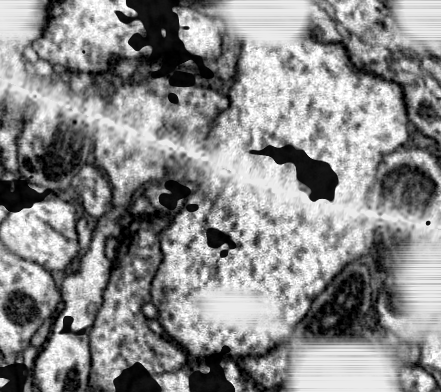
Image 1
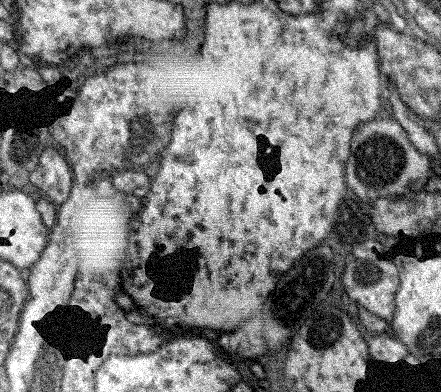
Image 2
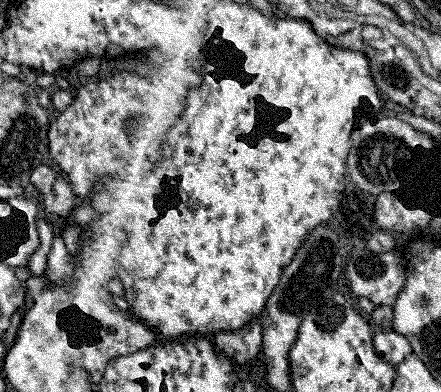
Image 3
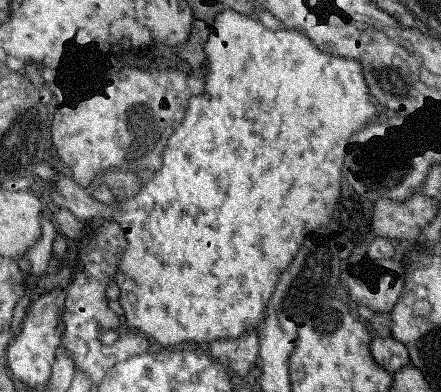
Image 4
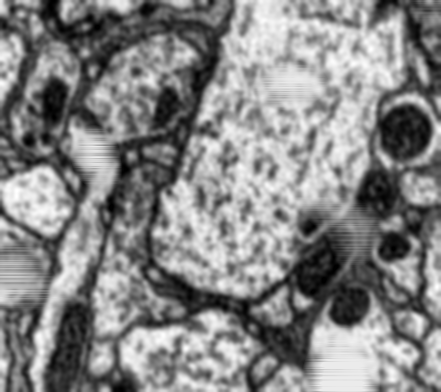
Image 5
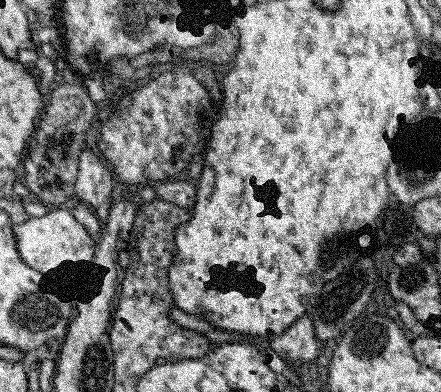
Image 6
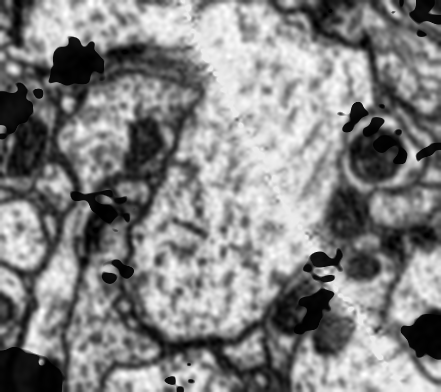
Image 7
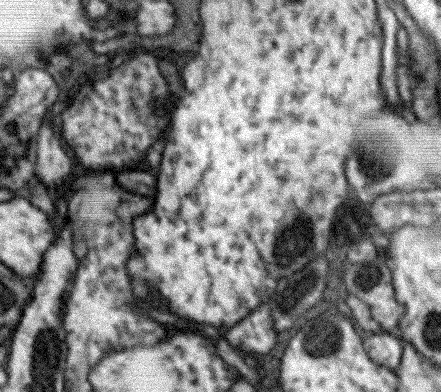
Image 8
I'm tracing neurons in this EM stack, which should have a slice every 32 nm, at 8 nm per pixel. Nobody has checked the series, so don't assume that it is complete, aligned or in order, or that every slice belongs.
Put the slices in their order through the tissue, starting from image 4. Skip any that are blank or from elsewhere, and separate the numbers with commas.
4, 3, 1, 7, 2, 5, 6, 8

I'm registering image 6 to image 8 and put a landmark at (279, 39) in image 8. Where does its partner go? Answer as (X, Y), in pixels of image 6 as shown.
(315, 45)

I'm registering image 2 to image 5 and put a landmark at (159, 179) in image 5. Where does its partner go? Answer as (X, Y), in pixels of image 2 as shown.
(133, 208)

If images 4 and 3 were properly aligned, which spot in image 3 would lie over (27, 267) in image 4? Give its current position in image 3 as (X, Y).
(24, 273)

